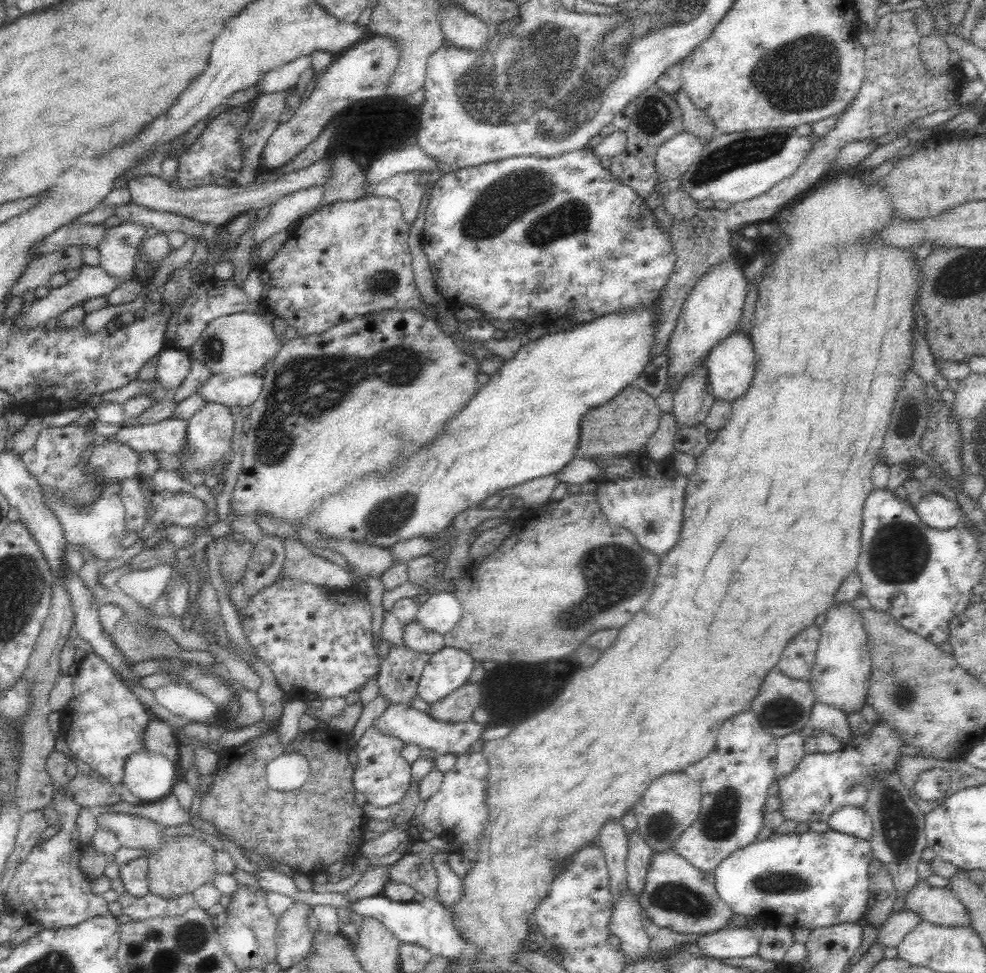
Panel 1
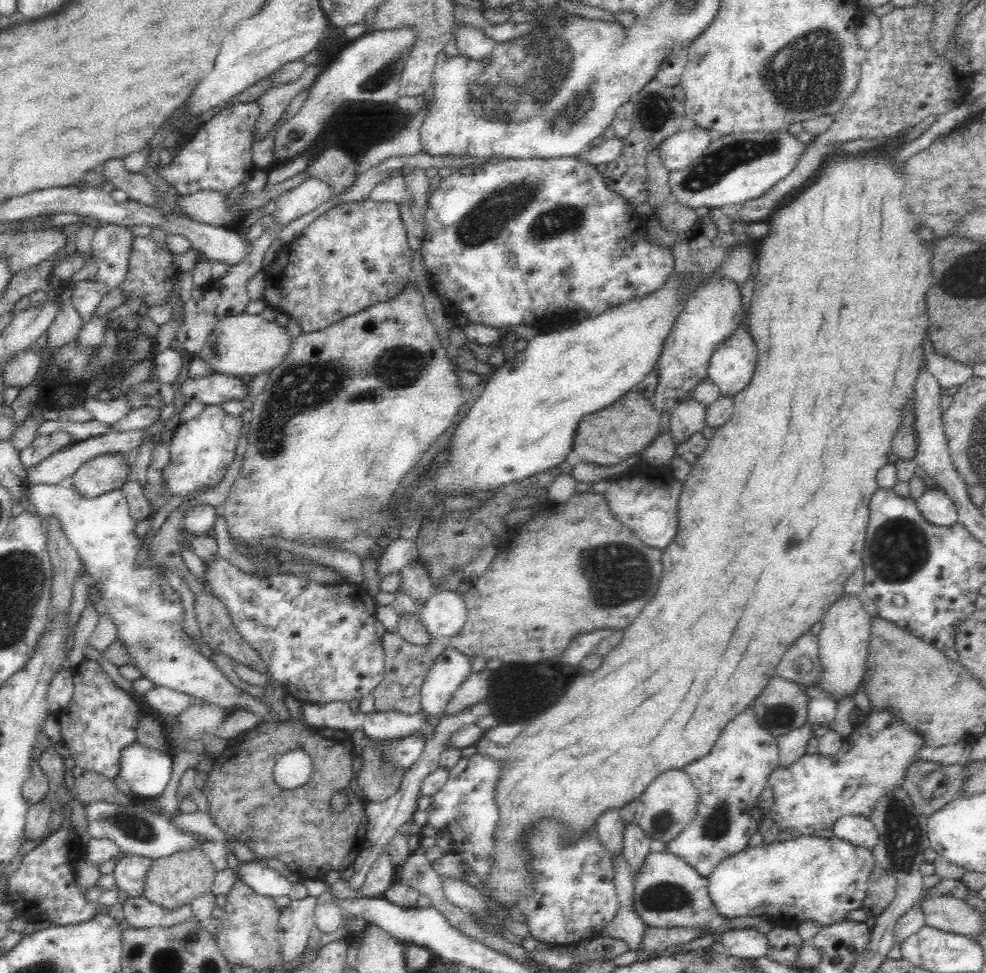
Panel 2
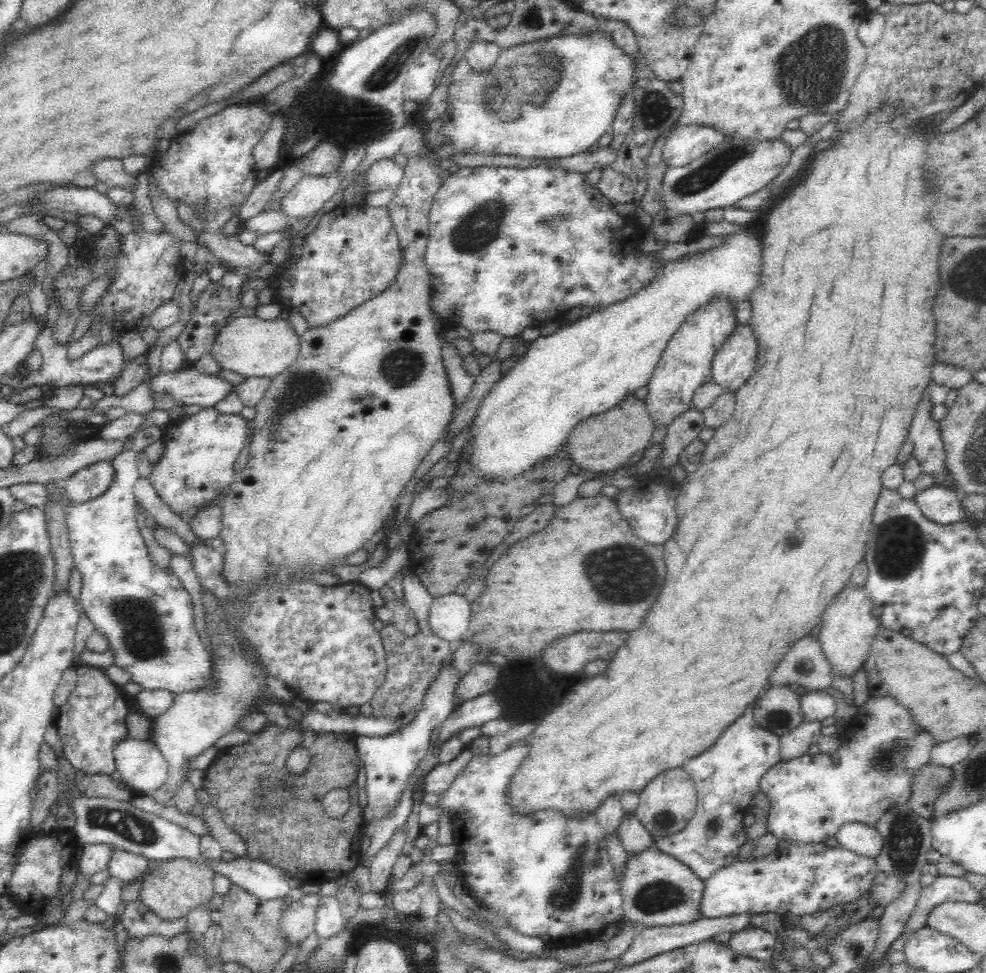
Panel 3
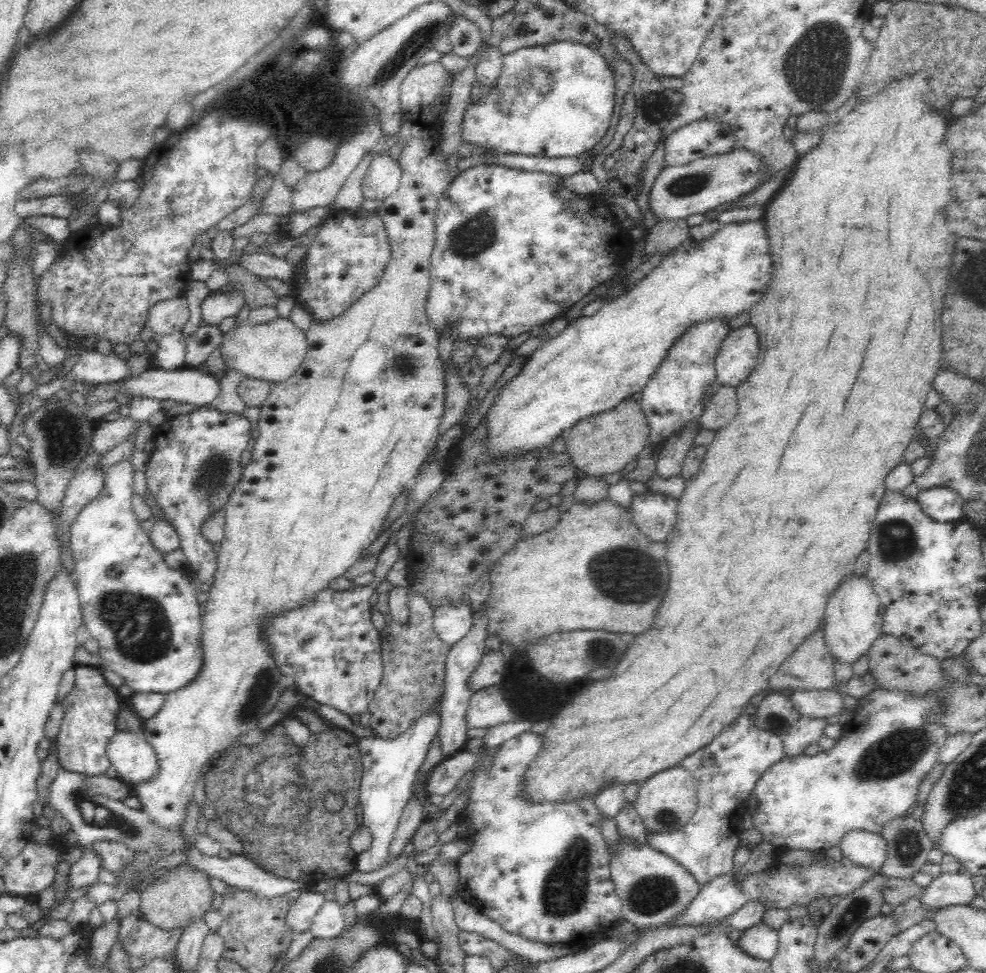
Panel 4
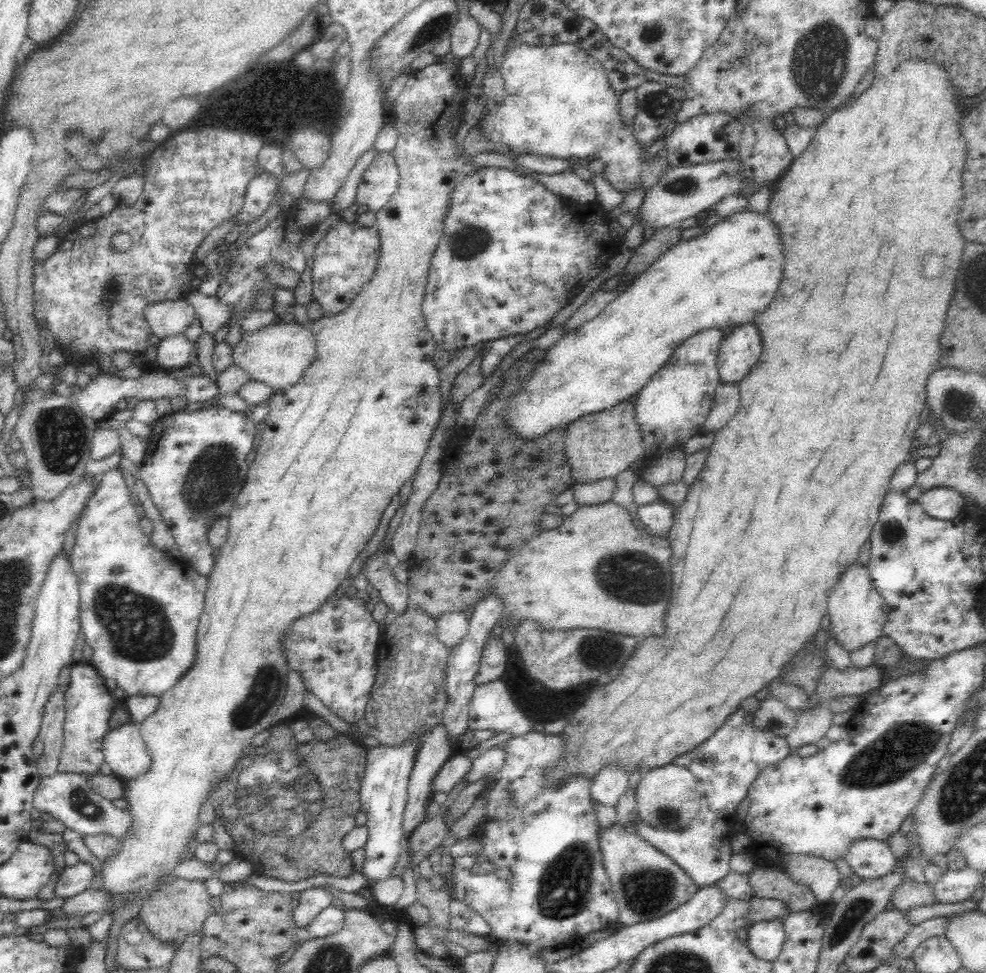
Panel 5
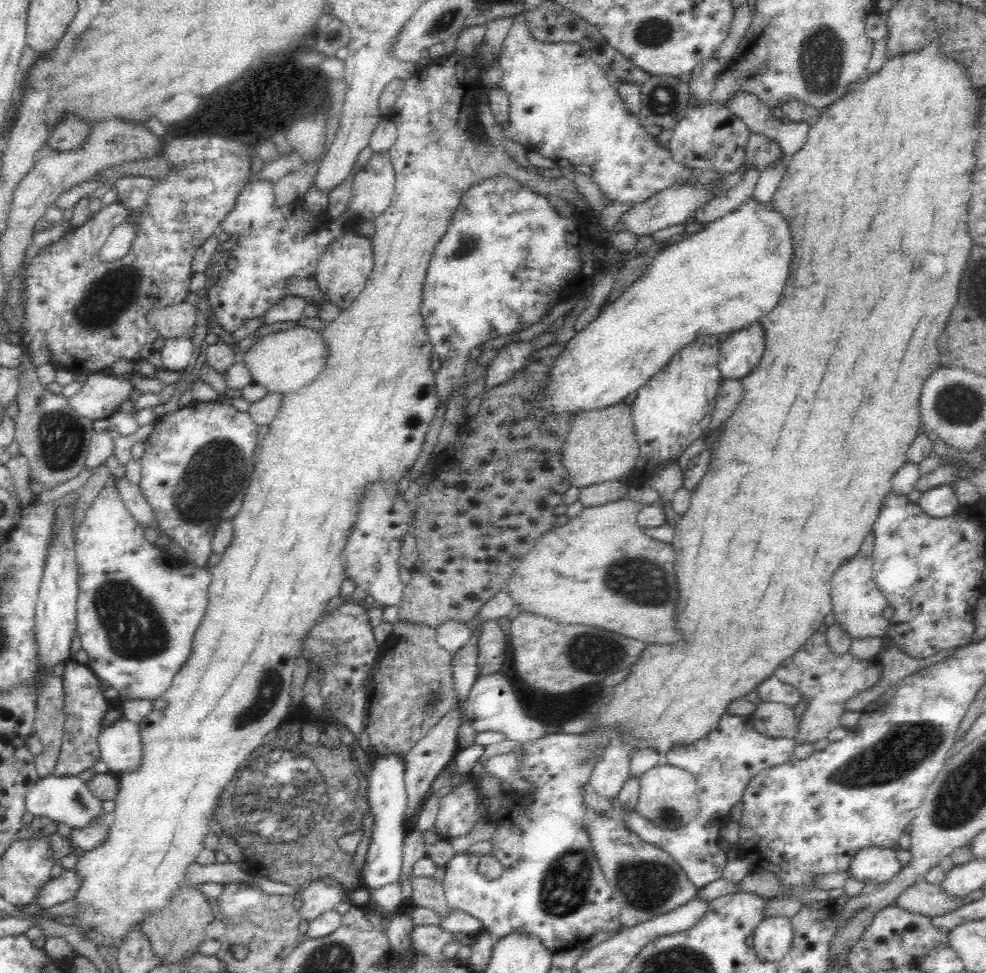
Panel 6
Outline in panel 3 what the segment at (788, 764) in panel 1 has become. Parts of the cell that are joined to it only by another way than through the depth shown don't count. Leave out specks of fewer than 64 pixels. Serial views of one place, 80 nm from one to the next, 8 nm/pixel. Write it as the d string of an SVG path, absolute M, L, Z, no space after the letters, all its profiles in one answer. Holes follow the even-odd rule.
M804 720L796 728L779 736L783 760L790 760L806 753L809 746L817 743L822 736L822 727L821 721Z

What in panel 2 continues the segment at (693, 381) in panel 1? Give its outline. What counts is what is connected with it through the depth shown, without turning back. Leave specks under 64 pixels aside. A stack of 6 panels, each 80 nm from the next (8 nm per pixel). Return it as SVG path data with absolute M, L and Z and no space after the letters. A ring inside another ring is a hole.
M690 394L677 406L675 411L671 412L669 429L674 446L707 426L706 408L706 405L698 403Z

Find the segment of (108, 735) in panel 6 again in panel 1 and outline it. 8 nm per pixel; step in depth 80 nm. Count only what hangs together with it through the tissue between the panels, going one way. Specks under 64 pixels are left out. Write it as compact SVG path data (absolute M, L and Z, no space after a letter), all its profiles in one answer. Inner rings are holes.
M136 750L124 762L122 781L134 796L152 803L164 798L176 783L174 764L167 756Z

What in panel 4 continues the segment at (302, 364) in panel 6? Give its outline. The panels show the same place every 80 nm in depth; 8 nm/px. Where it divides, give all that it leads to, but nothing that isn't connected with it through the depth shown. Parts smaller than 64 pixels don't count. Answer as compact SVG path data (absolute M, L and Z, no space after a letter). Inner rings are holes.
M277 317L258 325L249 325L247 321L223 335L221 351L227 368L233 368L247 378L256 378L279 383L291 378L300 364L306 360L308 341L305 331L296 327L290 319Z

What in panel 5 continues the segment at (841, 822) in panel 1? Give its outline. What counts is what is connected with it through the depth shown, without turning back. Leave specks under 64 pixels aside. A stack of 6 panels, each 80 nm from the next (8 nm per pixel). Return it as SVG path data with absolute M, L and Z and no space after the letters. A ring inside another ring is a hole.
M858 840L848 849L845 860L862 880L892 873L898 862L887 842L880 840Z

